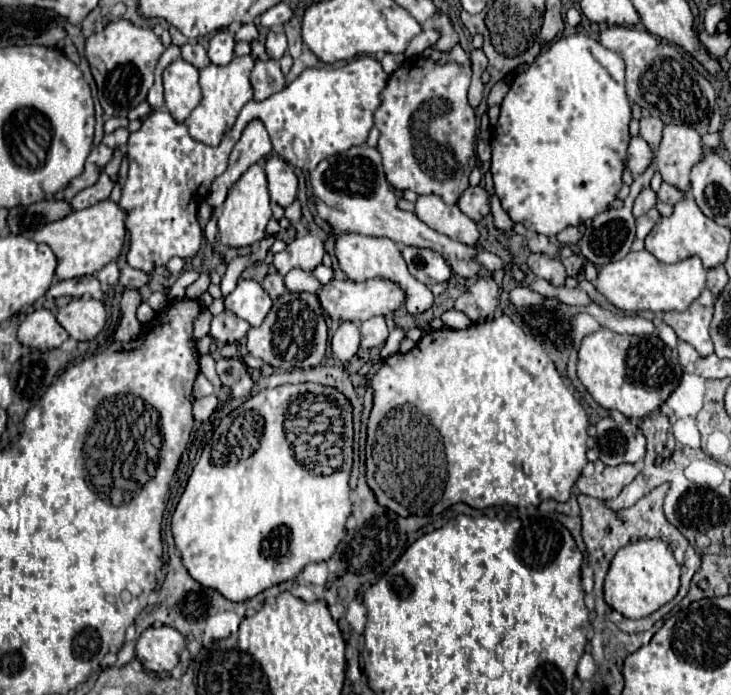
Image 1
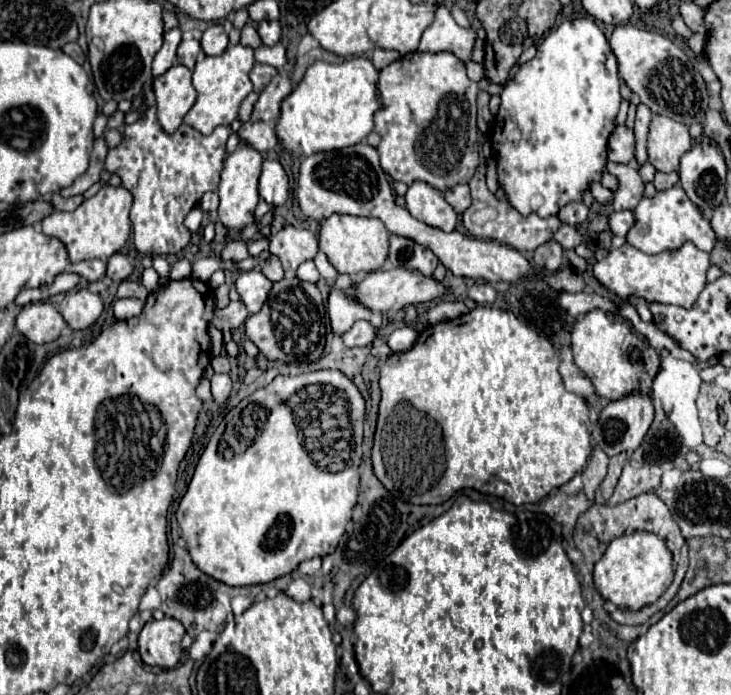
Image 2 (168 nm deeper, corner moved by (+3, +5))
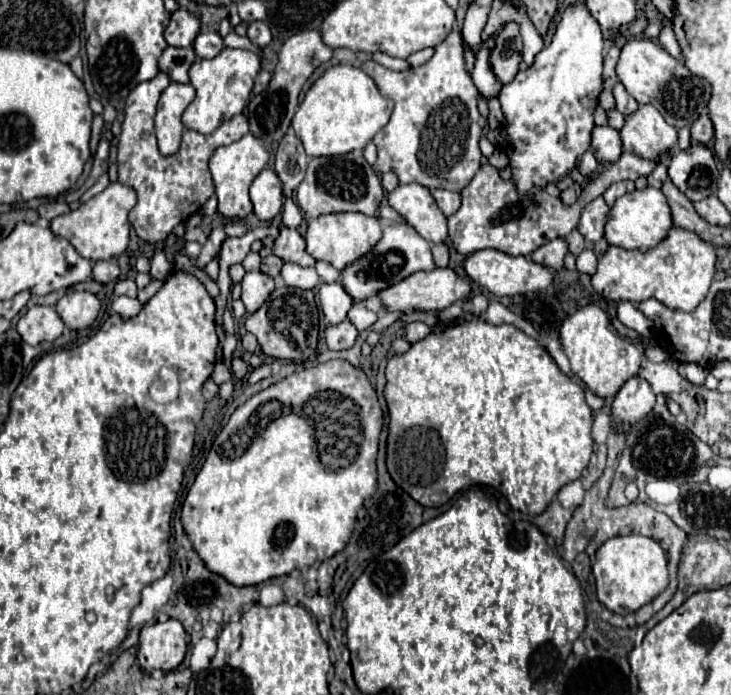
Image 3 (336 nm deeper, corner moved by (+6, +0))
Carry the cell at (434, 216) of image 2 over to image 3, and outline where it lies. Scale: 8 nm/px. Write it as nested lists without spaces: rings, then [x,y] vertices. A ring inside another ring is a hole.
[[[398,184],[392,192],[388,192],[388,204],[398,214],[402,214],[428,242],[438,244],[446,240],[446,216],[436,206],[436,200],[432,198],[430,190],[422,184]]]

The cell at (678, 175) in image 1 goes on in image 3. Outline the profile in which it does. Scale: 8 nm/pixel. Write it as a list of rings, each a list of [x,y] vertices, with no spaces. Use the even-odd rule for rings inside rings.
[[[644,104],[632,116],[624,118],[624,126],[620,128],[620,138],[622,138],[622,148],[626,152],[638,154],[638,156],[650,158],[650,160],[658,158],[658,154],[664,150],[672,150],[678,142],[676,128],[670,126],[664,120],[664,116],[660,116],[660,112],[656,112],[656,108],[652,108],[652,104]]]

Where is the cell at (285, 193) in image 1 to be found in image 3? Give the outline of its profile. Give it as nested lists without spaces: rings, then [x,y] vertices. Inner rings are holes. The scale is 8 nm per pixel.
[[[264,168],[254,178],[250,186],[250,200],[254,206],[254,214],[264,222],[270,222],[282,210],[282,184],[274,170]]]

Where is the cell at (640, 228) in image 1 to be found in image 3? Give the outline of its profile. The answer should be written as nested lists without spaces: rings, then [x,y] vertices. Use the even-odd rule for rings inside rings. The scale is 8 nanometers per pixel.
[[[596,198],[592,200],[582,216],[580,216],[580,222],[578,222],[578,232],[586,238],[586,240],[592,240],[592,242],[598,242],[604,238],[604,222],[606,222],[606,216],[608,216],[608,204],[602,200],[602,198]]]

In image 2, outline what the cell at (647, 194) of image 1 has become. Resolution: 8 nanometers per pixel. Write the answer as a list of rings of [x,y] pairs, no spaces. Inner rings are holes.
[[[607,163],[607,171],[617,175],[619,179],[619,189],[613,193],[613,211],[623,211],[623,209],[635,209],[639,199],[643,199],[643,181],[639,179],[639,173],[631,165],[617,165],[617,163]]]

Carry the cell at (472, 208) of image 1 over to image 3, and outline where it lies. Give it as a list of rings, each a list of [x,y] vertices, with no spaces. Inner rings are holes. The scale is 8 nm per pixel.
[[[436,188],[436,190],[432,190],[432,196],[434,196],[438,208],[444,212],[444,216],[452,216],[460,208],[460,194],[458,192]]]

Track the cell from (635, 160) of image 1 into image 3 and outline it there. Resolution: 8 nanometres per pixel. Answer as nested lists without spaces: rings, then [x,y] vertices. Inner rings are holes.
[[[594,126],[590,150],[598,162],[604,162],[604,164],[616,162],[622,154],[620,132],[610,126]]]

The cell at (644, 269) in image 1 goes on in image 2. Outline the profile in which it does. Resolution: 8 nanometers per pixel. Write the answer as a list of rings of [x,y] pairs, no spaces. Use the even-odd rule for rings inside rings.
[[[625,243],[621,249],[611,249],[603,259],[599,259],[593,265],[593,273],[601,285],[605,285],[623,301],[637,297],[649,303],[657,301],[689,309],[705,287],[705,273],[709,267],[709,255],[697,249],[693,243],[685,243],[681,249],[663,251],[659,255],[645,255],[643,251]]]

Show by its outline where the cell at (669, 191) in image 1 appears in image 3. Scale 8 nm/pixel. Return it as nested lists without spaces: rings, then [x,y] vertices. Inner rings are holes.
[[[658,164],[658,166],[648,174],[648,186],[652,186],[652,188],[660,188],[664,180],[668,180],[666,164]]]

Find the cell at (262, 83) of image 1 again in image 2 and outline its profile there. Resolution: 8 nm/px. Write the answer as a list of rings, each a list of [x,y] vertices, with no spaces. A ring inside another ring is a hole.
[[[257,63],[253,69],[251,69],[251,83],[253,83],[253,91],[255,93],[261,93],[261,89],[267,85],[267,81],[271,77],[277,75],[277,69],[271,67],[271,65],[263,65],[263,63]]]

